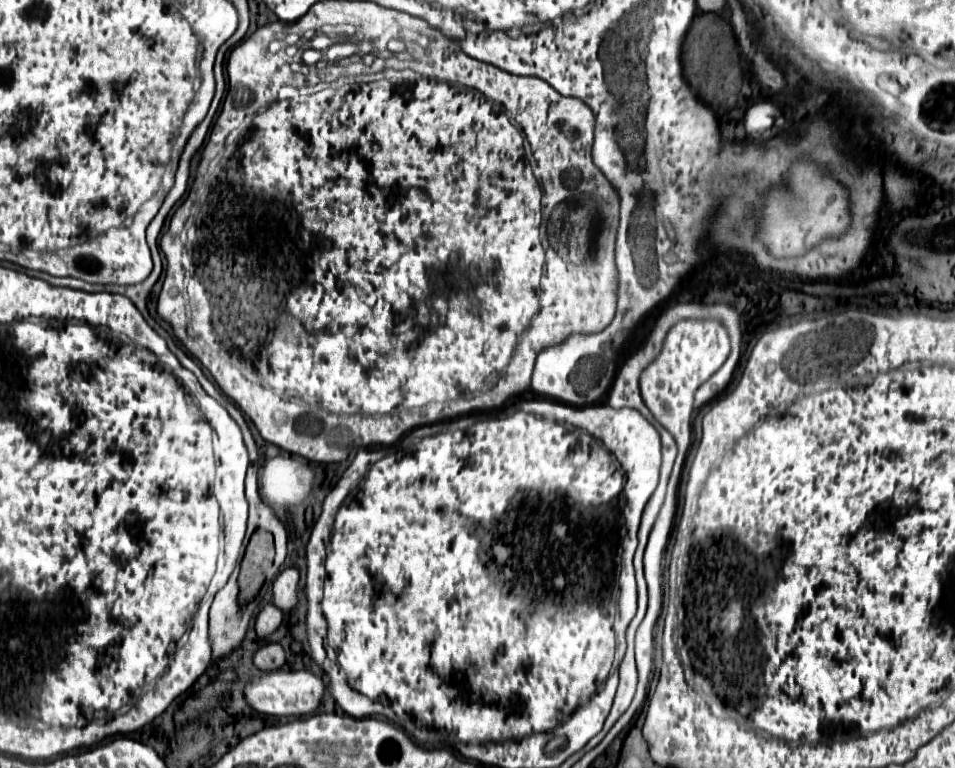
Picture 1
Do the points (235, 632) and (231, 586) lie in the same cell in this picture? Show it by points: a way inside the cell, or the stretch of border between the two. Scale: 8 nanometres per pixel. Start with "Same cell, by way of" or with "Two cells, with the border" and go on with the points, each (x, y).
Same cell, by way of (229, 609)

